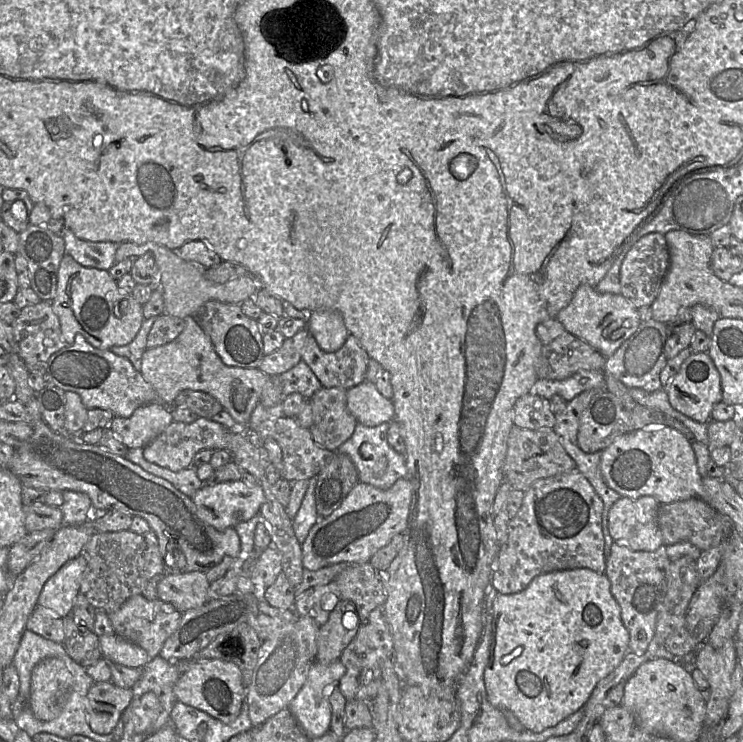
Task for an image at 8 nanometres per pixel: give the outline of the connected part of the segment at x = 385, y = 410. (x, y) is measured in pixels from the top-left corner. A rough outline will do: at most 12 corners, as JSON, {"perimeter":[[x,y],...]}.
{"perimeter":[[368,380],[347,389],[357,422],[394,421],[392,400]]}

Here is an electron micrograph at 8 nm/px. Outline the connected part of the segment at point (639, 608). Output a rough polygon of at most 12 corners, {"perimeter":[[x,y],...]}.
{"perimeter":[[615,542],[604,573],[629,631],[648,654],[666,594],[663,545]]}

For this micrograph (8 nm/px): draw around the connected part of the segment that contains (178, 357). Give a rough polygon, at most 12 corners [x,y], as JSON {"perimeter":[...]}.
{"perimeter":[[194,316],[144,351],[141,374],[160,402],[210,394],[247,435],[271,378],[229,367]]}

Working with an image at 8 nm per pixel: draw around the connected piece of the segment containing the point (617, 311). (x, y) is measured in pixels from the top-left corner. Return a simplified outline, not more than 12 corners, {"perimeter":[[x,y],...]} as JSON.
{"perimeter":[[580,285],[556,315],[605,358],[641,323],[622,294]]}

